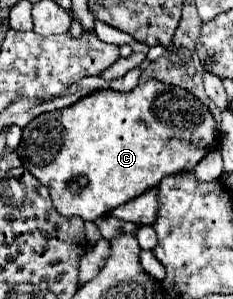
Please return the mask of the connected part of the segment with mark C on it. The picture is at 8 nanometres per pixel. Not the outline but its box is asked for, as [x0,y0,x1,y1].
[17,81,215,221]

